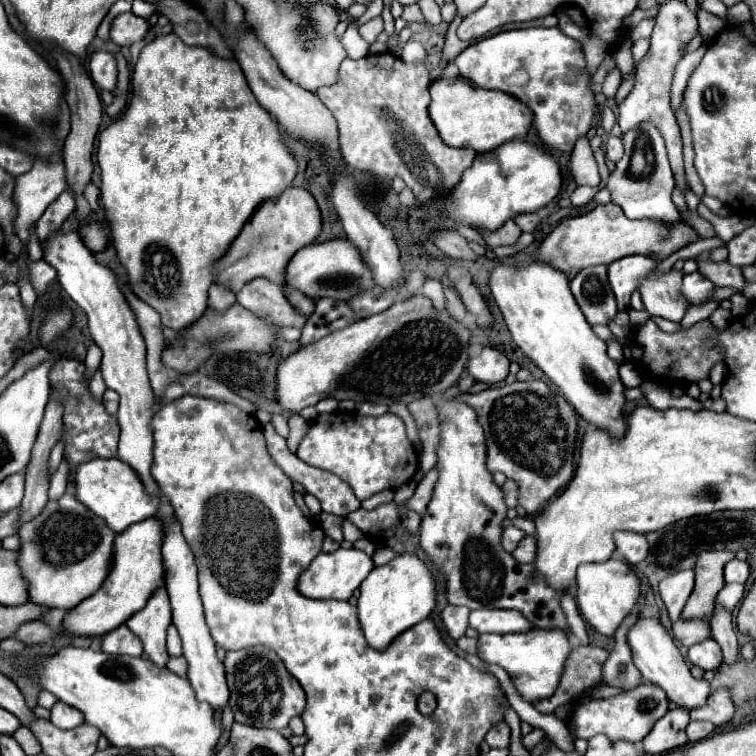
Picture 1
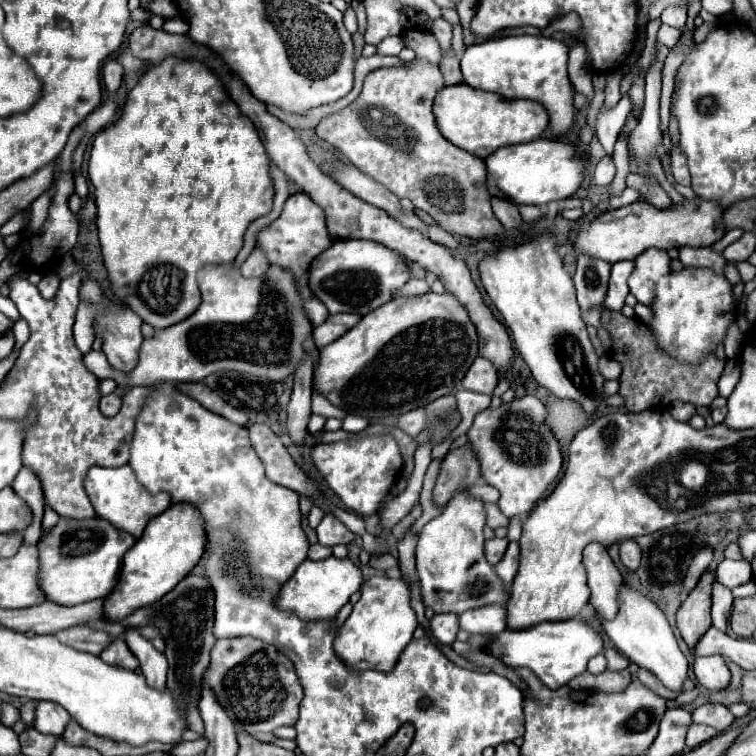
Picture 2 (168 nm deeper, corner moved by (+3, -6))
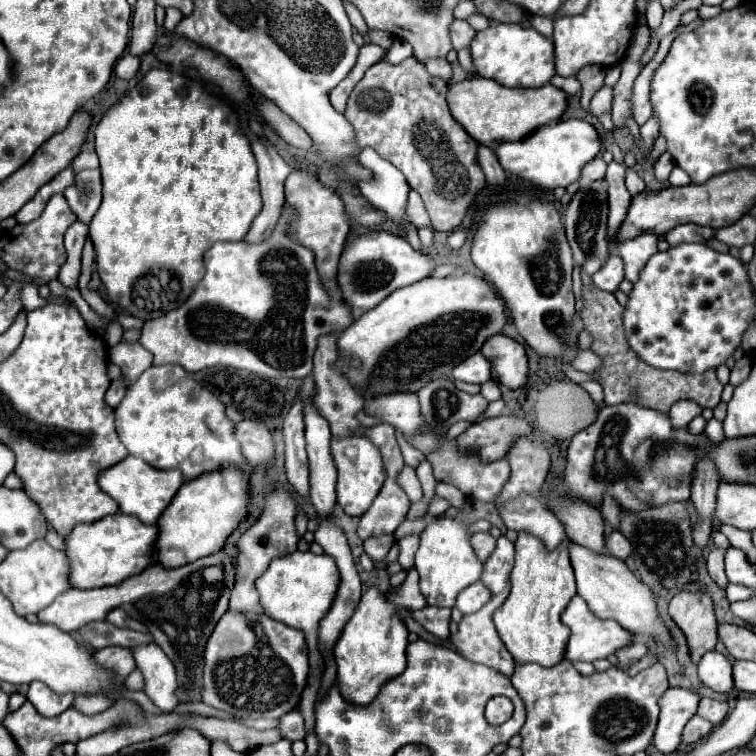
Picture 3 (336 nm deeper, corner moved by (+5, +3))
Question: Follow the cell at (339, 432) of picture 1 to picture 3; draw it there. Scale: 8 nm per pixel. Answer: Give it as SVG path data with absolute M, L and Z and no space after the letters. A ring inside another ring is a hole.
M365 436L331 438L331 456L337 466L337 502L349 516L365 514L387 478L379 448L373 446L373 442Z

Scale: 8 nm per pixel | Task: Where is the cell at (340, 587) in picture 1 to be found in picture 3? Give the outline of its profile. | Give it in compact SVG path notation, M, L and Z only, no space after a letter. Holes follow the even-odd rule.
M293 552L285 558L277 558L271 562L271 566L265 570L263 576L257 578L257 590L261 596L261 606L265 608L267 616L273 620L285 622L291 628L297 628L305 634L305 644L309 650L309 680L303 690L303 696L299 702L305 720L306 734L312 731L315 725L314 704L317 692L321 688L321 678L323 678L323 660L319 656L319 644L317 644L317 630L319 622L323 616L331 610L339 584L341 584L341 574L339 568L333 560L333 556L327 554L313 554L313 552Z

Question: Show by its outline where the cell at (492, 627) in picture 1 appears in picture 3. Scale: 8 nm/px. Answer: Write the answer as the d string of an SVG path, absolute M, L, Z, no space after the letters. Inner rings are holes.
M477 582L477 584L471 584L469 588L461 590L461 594L457 596L455 608L461 610L461 614L473 614L473 612L479 612L489 600L491 600L489 588L481 582Z

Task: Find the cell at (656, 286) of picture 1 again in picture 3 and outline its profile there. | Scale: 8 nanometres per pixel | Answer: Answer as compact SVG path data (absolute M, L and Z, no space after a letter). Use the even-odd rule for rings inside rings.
M647 232L647 234L633 238L633 240L619 242L617 252L625 262L625 278L631 282L637 282L641 268L645 268L647 260L659 252L657 250L657 236Z

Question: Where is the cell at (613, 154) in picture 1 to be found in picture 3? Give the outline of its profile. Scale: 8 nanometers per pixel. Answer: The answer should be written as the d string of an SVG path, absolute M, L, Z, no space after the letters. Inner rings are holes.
M597 156L597 158L593 158L589 164L585 164L583 174L585 174L587 178L591 178L591 180L601 180L601 178L605 176L605 170L607 170L605 160L603 160L601 156Z

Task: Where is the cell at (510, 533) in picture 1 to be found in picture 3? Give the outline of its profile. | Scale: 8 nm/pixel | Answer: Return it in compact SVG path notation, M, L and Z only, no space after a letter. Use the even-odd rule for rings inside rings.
M477 532L477 534L473 534L471 544L473 544L473 550L477 550L477 556L479 556L481 562L485 562L491 556L491 552L495 550L495 542L497 540L489 532Z

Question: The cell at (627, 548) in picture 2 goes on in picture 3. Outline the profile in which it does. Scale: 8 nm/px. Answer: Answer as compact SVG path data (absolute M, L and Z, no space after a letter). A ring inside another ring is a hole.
M613 530L613 532L607 536L605 546L607 546L609 554L615 556L615 558L619 558L619 560L627 560L627 558L631 556L631 552L633 552L633 546L629 544L629 540L627 540L619 530Z

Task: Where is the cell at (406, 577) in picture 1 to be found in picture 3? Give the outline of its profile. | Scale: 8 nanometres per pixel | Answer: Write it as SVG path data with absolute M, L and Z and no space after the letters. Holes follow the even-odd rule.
M369 586L333 646L333 656L337 662L337 684L341 694L347 696L349 702L357 702L361 706L369 704L385 680L395 678L405 670L407 636L409 632L399 618L399 608L389 602L377 586Z

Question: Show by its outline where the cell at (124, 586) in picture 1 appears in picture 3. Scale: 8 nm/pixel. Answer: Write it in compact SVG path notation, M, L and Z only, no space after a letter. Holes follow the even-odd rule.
M221 468L221 472L211 472L199 476L197 480L185 482L157 520L159 534L155 540L155 564L163 568L179 568L183 564L219 552L227 536L245 516L247 480L241 470Z

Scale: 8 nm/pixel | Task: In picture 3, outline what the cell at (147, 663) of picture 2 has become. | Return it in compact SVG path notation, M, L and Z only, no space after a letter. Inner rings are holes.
M155 642L135 646L133 656L137 668L143 672L145 678L145 694L157 708L161 708L163 712L171 712L177 706L177 698L173 696L177 678L171 660L165 656L165 652L161 652L161 648L157 648Z

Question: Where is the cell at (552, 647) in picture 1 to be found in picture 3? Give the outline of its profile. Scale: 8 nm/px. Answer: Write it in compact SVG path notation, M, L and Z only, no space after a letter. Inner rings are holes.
M575 596L569 602L565 612L561 614L561 622L571 630L569 642L565 646L565 660L569 660L569 662L595 662L599 658L607 658L617 648L633 642L629 632L625 632L625 628L617 626L617 622L613 622L613 620L599 620L597 616L593 616L589 612L585 600L581 600L581 596Z

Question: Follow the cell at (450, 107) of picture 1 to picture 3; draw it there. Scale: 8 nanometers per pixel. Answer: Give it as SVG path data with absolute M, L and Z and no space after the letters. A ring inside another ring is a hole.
M473 76L463 82L449 84L447 104L451 116L465 128L465 132L483 146L495 148L501 142L521 140L539 126L545 126L553 120L559 120L567 108L567 96L547 84L541 88L507 88L489 78Z

